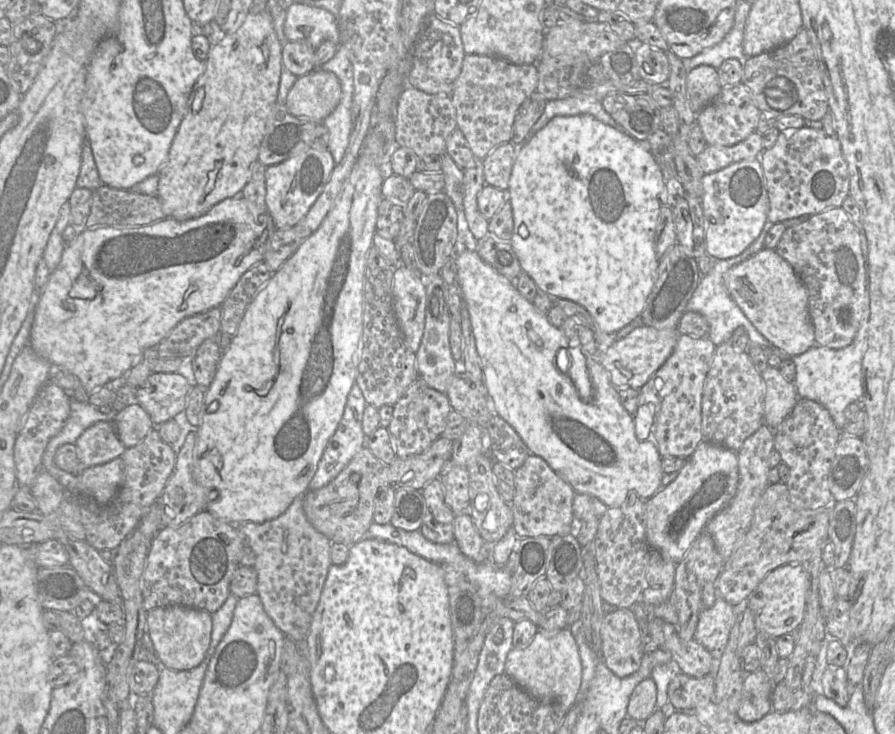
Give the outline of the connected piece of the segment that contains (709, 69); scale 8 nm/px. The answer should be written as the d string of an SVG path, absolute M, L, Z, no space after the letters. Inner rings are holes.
M700 65L687 73L686 87L692 110L699 113L721 91L718 71L713 66Z

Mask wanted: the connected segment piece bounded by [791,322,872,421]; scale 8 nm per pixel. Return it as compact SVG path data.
M862 322L853 342L842 349L830 349L816 344L806 352L791 357L797 370L797 387L805 401L818 403L826 407L834 417L847 420L847 413L855 406L871 406L871 395L863 356L868 347L868 322Z

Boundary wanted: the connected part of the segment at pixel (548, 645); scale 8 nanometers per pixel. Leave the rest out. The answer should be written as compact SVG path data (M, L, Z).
M569 629L538 630L525 649L512 648L507 655L505 673L515 683L537 699L554 705L576 705L583 701L582 661L579 648Z

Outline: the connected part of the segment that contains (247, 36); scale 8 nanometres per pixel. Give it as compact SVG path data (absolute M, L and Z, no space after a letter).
M267 10L258 13L249 12L242 25L233 33L221 34L218 40L214 40L213 45L205 60L205 71L194 84L189 97L187 98L186 114L184 115L177 133L169 149L167 161L158 172L159 182L157 196L161 201L165 218L173 218L179 221L185 221L198 217L208 211L218 202L233 195L241 195L241 190L248 181L251 173L251 165L258 161L258 151L261 141L264 137L267 118L277 101L278 88L282 64L282 44L277 38L274 30L271 15Z

